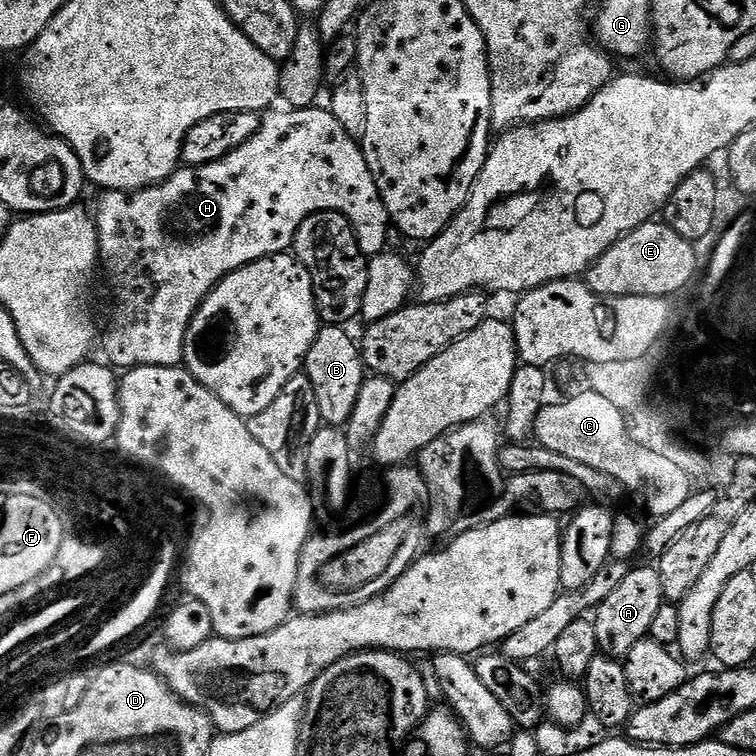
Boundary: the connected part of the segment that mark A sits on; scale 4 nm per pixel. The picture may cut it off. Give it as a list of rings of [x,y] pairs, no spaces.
[[[633,567],[618,589],[606,598],[594,612],[593,624],[598,636],[598,644],[603,653],[622,658],[639,642],[650,634],[650,625],[658,610],[665,603],[662,594],[662,578],[657,567]]]

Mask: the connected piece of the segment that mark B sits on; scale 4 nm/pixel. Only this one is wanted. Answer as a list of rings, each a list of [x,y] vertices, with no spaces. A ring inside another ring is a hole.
[[[340,326],[321,327],[312,349],[306,353],[306,375],[314,386],[320,419],[328,426],[344,426],[348,423],[366,377],[364,358],[357,341],[352,341],[344,331]]]

